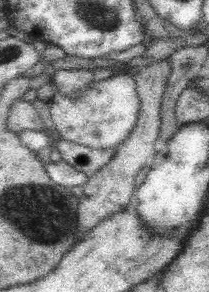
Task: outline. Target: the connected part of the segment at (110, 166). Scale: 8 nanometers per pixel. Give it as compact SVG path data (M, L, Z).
M168 60L150 62L148 66L138 68L134 72L134 78L136 78L136 88L138 88L138 96L140 96L138 122L136 122L134 130L130 132L130 136L122 144L114 146L112 160L104 168L100 168L94 178L88 180L84 172L78 172L74 166L70 166L66 162L46 162L46 174L50 176L52 182L66 186L66 188L82 186L84 196L80 198L80 206L78 206L76 244L86 240L86 236L90 232L94 232L94 228L98 228L98 224L104 224L106 220L126 212L134 192L138 190L136 176L140 174L142 168L150 166L158 154L154 150L154 142L160 138L160 122L162 122L160 112L162 112L162 98L166 94L166 86L168 86L168 78L170 78L170 62Z

